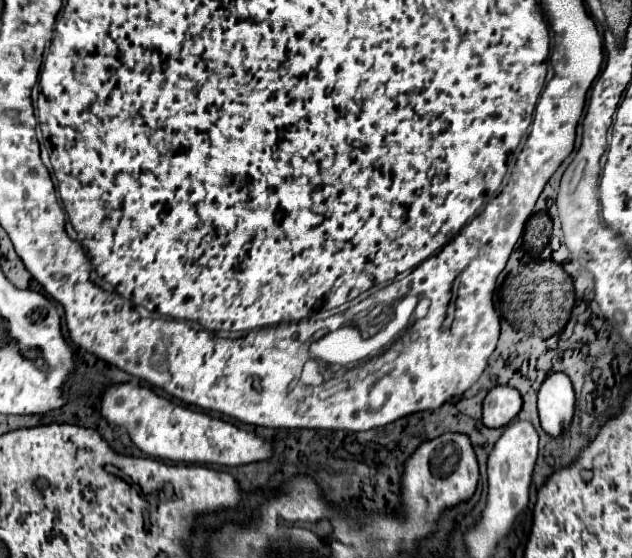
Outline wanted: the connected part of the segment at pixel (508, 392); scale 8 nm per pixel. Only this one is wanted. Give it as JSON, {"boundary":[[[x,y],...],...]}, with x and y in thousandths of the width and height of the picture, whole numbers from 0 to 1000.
{"boundary":[[[785,690],[772,701],[763,722],[763,758],[769,765],[804,762],[826,733],[826,711],[813,694]]]}

